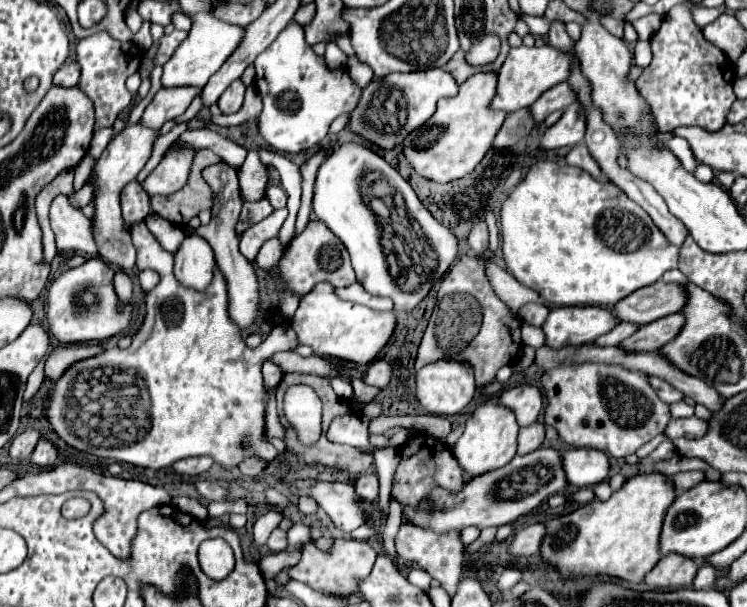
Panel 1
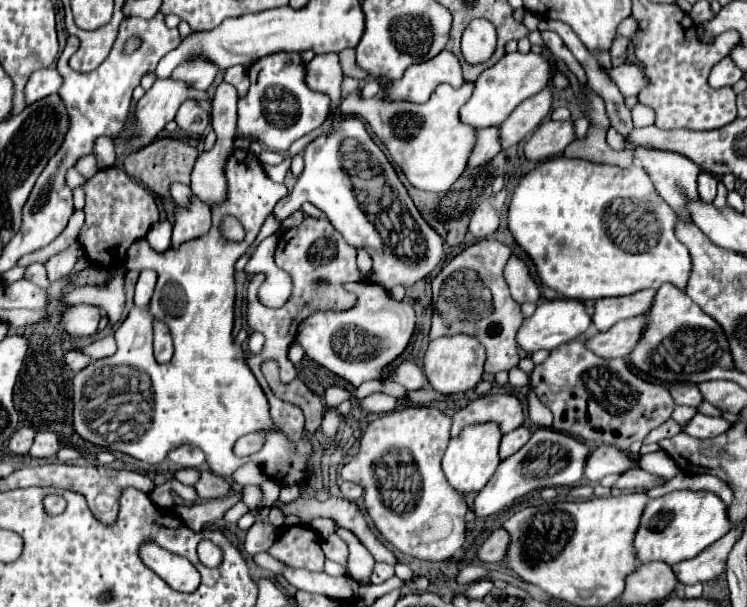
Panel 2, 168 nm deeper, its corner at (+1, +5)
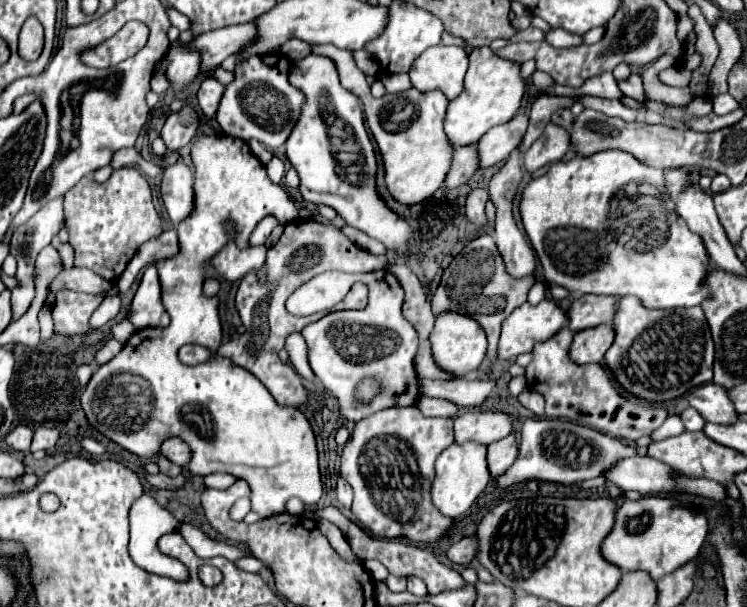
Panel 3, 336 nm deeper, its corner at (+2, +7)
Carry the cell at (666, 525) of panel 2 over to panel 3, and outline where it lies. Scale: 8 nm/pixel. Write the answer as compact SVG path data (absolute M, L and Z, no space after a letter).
M644 496L640 500L626 500L616 510L612 532L608 532L602 542L602 556L604 560L610 560L610 564L616 564L620 570L644 570L652 576L652 580L660 580L662 576L674 572L678 566L694 560L706 540L706 534L708 522L704 514L698 514L686 506L678 506L678 502L670 496Z

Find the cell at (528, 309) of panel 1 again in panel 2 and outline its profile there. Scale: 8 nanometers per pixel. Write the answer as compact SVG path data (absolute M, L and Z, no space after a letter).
M511 254L507 266L505 266L505 280L509 282L511 296L515 302L525 304L537 304L541 300L541 290L535 284L535 280L529 274L529 268L525 266L523 260L519 260L515 254Z

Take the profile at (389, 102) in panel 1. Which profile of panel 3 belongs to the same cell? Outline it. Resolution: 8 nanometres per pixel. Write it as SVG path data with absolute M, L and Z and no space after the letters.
M434 46L418 56L410 68L412 86L420 92L442 90L448 100L456 98L464 88L468 70L468 54L458 46Z

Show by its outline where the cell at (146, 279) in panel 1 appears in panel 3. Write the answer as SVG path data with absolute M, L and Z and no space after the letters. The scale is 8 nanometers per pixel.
M148 266L144 270L142 282L138 286L138 292L132 300L128 320L138 328L164 328L170 324L170 316L166 314L160 298L160 280L158 270L154 266Z

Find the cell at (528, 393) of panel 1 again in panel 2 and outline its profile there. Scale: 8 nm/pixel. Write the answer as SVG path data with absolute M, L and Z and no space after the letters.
M507 392L487 394L487 396L479 396L469 406L455 412L451 436L457 436L463 426L475 424L475 422L499 422L501 432L507 434L519 428L523 420L525 420L525 412L517 396L507 394Z

